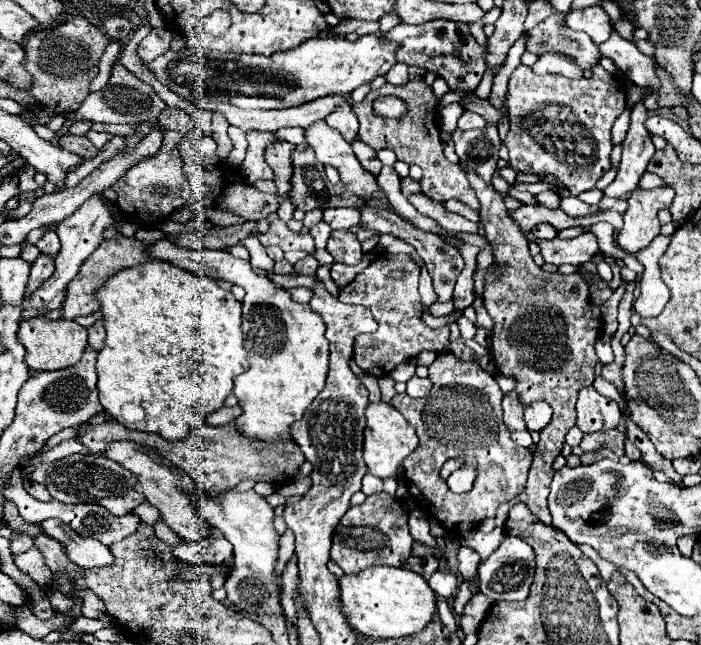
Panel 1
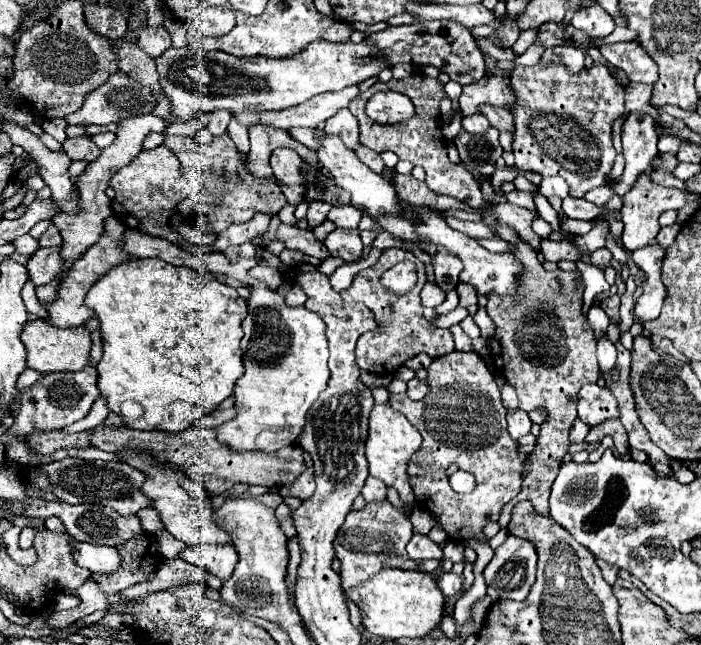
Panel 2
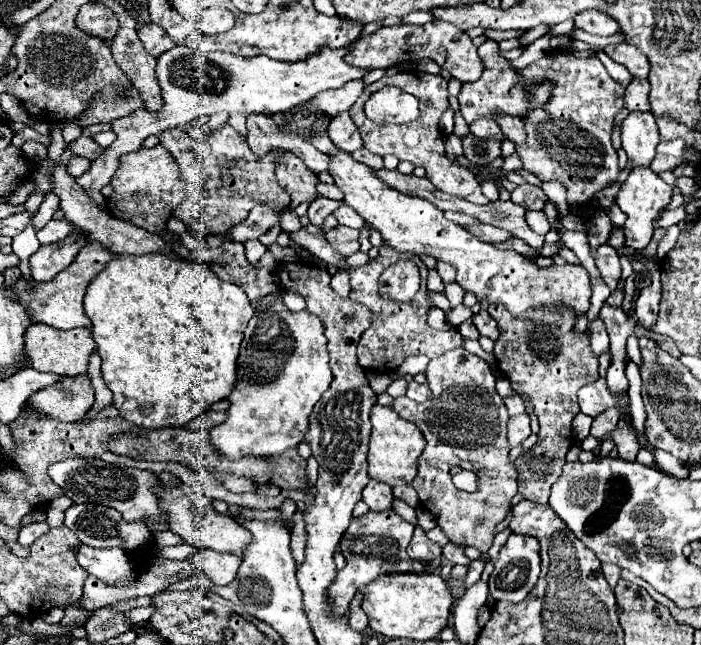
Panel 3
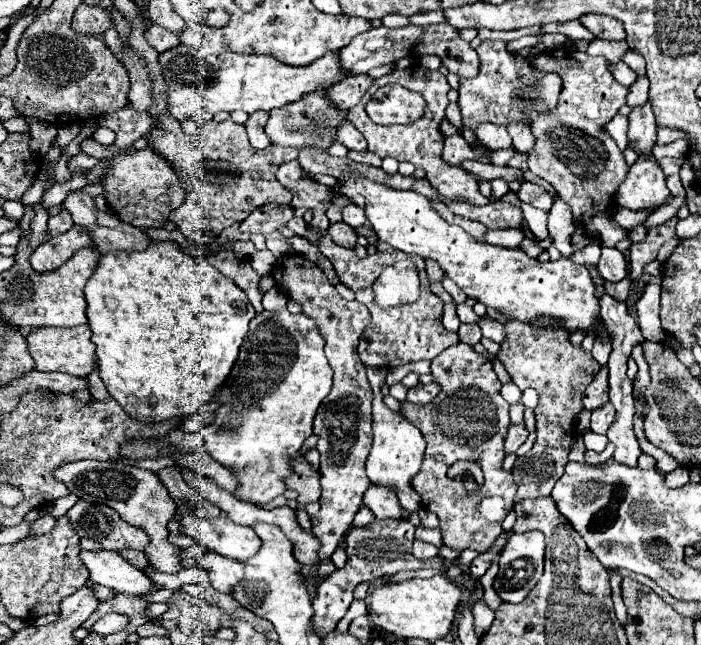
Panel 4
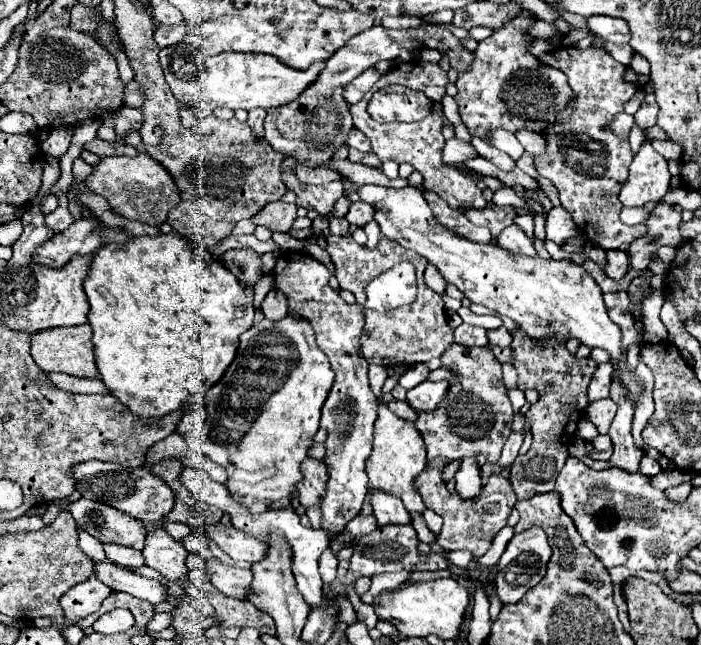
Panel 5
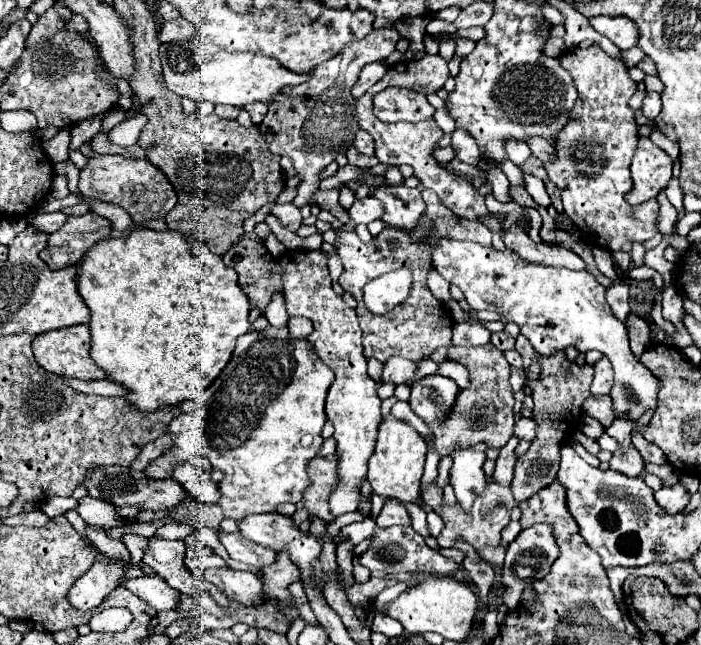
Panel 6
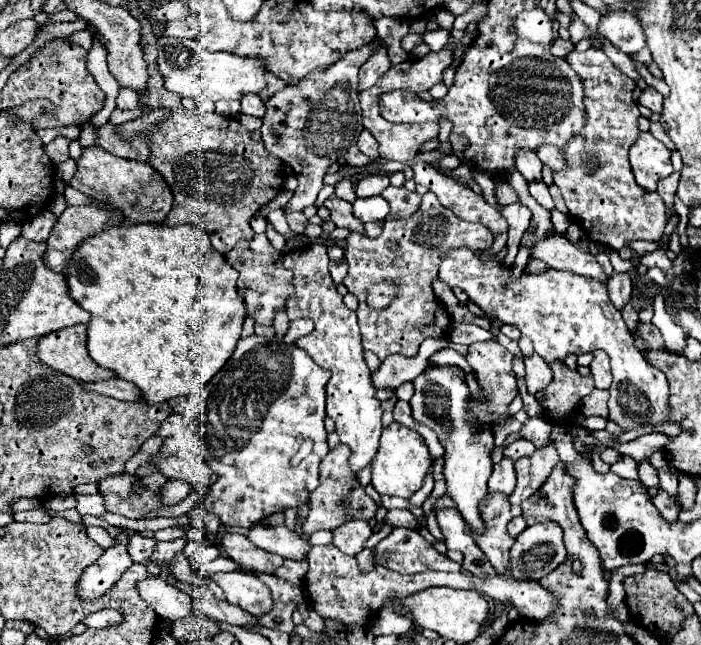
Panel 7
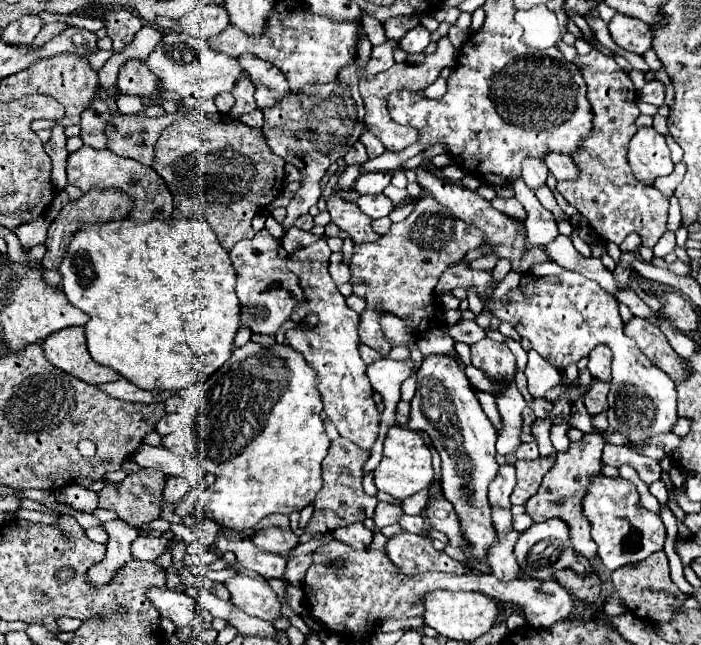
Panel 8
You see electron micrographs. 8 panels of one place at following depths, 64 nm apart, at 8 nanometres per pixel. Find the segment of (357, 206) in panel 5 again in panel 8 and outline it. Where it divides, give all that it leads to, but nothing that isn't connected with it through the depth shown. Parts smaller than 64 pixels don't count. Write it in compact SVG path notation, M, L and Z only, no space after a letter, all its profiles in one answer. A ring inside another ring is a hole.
M368 194L368 196L360 196L358 208L372 218L382 218L394 210L394 202L384 194L376 194L376 196Z

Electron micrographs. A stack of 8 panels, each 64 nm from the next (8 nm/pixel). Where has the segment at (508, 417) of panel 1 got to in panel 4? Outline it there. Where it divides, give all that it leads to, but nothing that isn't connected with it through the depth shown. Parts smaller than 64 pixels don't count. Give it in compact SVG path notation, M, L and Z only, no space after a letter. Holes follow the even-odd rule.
M512 424L510 430L508 430L508 436L506 436L506 444L504 444L504 452L506 454L514 454L526 440L528 432L524 428L524 424Z

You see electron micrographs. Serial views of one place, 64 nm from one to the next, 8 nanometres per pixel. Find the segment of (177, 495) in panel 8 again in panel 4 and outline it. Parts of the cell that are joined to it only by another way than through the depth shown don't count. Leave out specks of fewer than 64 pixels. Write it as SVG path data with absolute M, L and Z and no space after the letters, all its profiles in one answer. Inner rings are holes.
M78 460L60 466L54 476L62 480L72 494L76 494L80 500L86 502L100 502L110 508L114 508L128 524L136 524L144 528L144 532L150 538L150 544L144 548L144 554L148 562L166 574L176 574L182 570L182 558L180 548L168 542L168 528L166 524L174 518L176 504L170 498L166 486L160 482L160 478L150 472L136 466L126 466L118 462L100 462L100 460Z

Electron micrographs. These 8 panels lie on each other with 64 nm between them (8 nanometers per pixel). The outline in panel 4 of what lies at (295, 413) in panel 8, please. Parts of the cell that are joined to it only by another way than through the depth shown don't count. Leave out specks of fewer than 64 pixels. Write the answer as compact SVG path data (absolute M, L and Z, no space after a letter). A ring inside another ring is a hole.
M264 310L252 320L250 330L240 346L238 360L234 364L232 382L224 382L220 386L220 392L214 394L214 400L220 404L214 422L200 430L200 434L206 440L206 452L234 474L238 482L234 496L256 506L262 506L286 492L284 478L294 474L292 458L302 456L304 448L302 444L312 434L314 416L318 412L320 402L328 396L330 388L332 368L324 356L324 340L318 334L316 324L308 316L290 314L288 310L282 312ZM234 384L242 392L234 392Z

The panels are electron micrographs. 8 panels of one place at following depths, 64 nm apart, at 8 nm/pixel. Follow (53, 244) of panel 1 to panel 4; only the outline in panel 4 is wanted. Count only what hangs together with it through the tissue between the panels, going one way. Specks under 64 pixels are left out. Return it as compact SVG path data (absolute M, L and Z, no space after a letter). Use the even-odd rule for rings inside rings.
M60 205L60 214L58 216L52 216L50 220L48 220L48 228L50 228L50 232L52 232L52 236L58 236L58 234L64 234L66 230L70 230L72 228L72 216L68 214L68 210Z

